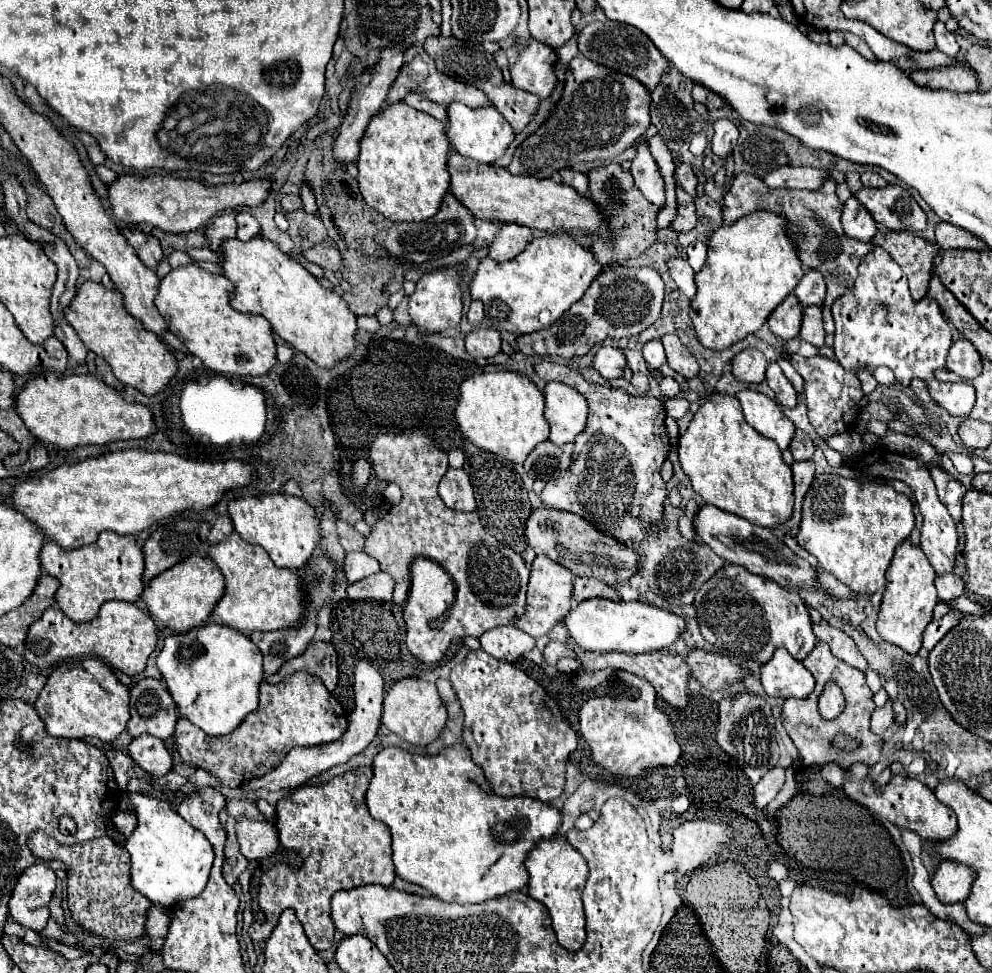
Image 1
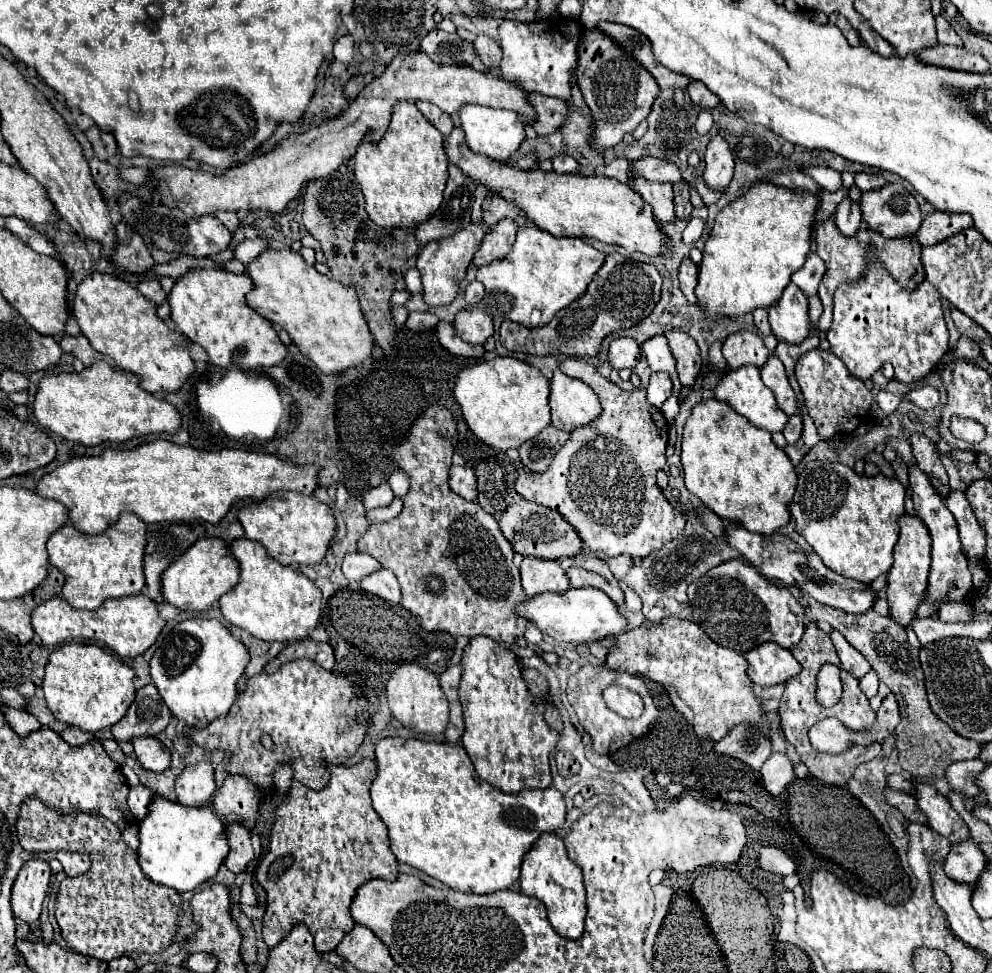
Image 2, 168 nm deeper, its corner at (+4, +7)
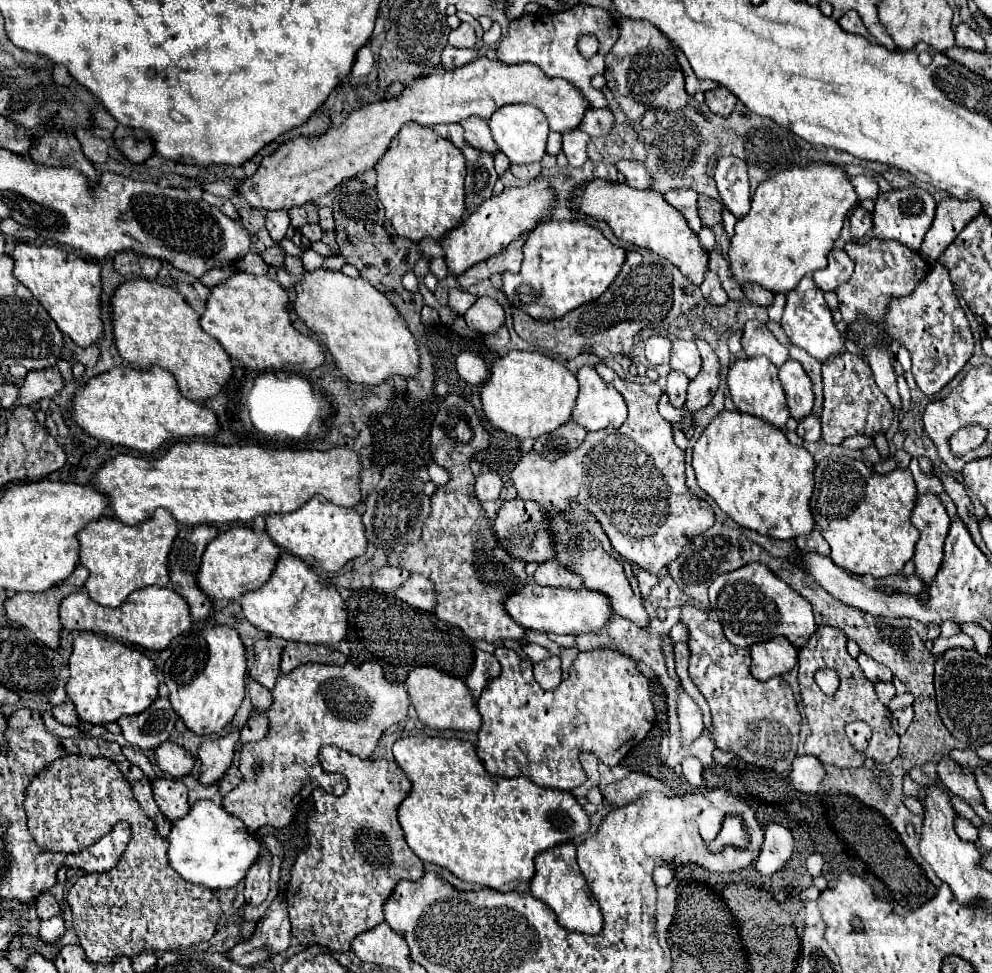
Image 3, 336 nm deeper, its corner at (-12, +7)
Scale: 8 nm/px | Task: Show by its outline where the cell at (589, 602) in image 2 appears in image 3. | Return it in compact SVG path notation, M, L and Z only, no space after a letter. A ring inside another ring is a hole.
M526 584L520 592L512 594L506 600L508 614L524 628L528 630L540 630L540 632L554 632L554 634L590 634L600 632L608 626L612 618L612 606L608 602L606 594L600 594L596 590L580 588L546 588L538 584Z

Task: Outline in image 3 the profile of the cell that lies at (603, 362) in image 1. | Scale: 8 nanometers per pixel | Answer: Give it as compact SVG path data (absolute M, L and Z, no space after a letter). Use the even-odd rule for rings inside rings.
M650 336L644 342L644 352L646 352L648 362L652 366L656 366L656 364L668 364L668 360L670 360L670 346L672 346L672 342L668 338Z

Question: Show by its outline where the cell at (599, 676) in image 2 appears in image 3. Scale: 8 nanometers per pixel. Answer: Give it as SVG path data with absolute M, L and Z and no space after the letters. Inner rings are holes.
M500 646L494 656L498 658L502 670L500 676L490 680L490 684L482 690L478 700L478 712L482 716L482 728L478 732L478 756L484 768L494 776L516 778L526 776L534 784L544 788L560 788L572 790L584 784L586 774L578 762L578 752L588 750L594 752L604 764L616 766L624 757L650 732L656 720L656 710L652 704L652 682L644 678L632 658L620 654L614 648L604 650L588 650L578 654L570 670L570 678L564 680L554 692L546 692L538 686L532 676L532 662L520 658L520 654L512 648Z

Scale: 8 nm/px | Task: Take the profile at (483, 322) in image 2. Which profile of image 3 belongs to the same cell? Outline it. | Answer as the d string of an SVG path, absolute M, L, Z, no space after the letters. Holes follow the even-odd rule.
M482 296L464 314L464 320L480 334L496 334L498 328L504 326L504 310L494 298Z

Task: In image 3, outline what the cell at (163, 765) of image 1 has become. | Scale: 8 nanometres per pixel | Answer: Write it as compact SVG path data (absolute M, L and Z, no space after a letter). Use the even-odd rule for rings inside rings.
M162 742L154 754L158 768L166 774L172 774L174 778L186 776L194 766L194 756L174 742Z

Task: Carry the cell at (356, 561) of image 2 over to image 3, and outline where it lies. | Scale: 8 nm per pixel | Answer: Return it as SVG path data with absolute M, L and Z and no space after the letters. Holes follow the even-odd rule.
M388 564L372 572L374 588L380 590L380 592L394 592L408 576L410 576L408 570L404 570L404 568L392 568Z

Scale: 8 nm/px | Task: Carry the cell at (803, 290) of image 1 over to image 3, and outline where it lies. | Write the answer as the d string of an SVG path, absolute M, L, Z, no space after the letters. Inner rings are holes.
M832 250L828 254L828 266L814 272L814 282L822 292L836 290L840 284L844 284L854 270L854 262L848 258L844 250Z

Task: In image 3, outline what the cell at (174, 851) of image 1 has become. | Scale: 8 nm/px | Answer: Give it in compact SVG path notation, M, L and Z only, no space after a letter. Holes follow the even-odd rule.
M198 800L186 816L172 820L168 844L170 866L184 880L192 884L202 884L210 890L236 886L260 854L260 848L246 826L238 818L228 814L222 806L216 806L210 800Z

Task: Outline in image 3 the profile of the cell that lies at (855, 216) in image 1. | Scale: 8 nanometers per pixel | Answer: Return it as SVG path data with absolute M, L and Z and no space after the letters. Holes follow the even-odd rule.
M856 206L850 216L850 228L854 238L862 238L872 228L872 214L866 212L862 206Z

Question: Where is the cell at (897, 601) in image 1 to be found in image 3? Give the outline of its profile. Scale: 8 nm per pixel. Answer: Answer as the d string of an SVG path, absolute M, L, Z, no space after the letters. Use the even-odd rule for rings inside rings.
M936 494L918 496L916 506L912 510L912 524L920 532L920 540L916 542L914 552L914 566L916 566L914 574L924 584L930 584L932 578L936 578L936 570L940 568L944 556L942 546L950 528L946 508Z

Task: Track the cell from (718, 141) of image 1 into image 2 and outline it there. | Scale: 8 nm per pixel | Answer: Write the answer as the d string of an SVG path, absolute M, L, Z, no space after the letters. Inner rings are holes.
M718 134L712 136L706 156L704 156L704 162L706 162L706 168L702 174L704 184L710 190L726 192L728 184L732 180L732 174L734 174L734 160L732 160L728 144L722 136L718 136Z

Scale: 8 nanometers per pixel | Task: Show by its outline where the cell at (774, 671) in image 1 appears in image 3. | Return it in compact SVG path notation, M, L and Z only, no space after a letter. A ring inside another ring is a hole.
M778 636L770 642L754 644L752 654L752 674L758 680L770 680L790 672L798 664L798 650L784 638Z

